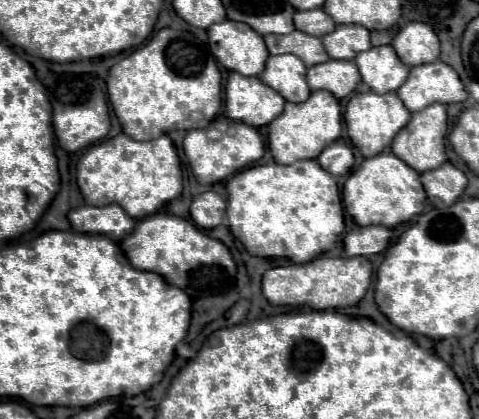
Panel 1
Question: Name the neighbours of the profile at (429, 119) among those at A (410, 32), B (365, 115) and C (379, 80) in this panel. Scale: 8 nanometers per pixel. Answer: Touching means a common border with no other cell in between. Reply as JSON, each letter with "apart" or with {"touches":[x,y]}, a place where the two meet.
{"A":"apart","B":{"touches":[399,131]},"C":"apart"}

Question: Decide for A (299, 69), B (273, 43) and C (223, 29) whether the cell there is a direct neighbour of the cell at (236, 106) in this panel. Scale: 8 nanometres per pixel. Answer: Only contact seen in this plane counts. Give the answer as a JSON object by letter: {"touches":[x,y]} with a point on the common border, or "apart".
{"A":{"touches":[272,88]},"B":"apart","C":{"touches":[244,75]}}

